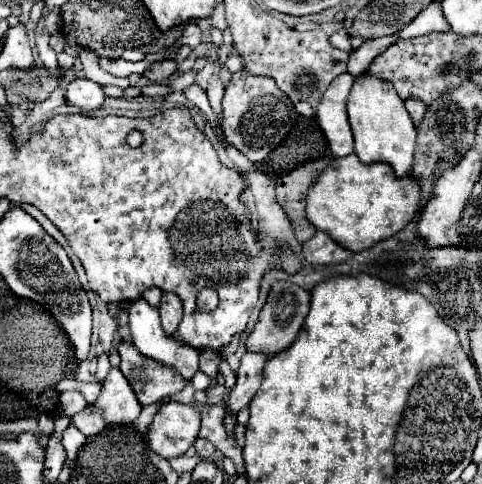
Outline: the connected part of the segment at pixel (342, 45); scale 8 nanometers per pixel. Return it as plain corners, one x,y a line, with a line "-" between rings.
340,30
340,32
332,34
332,36
330,36
330,42
332,42
332,46
336,46
336,48
340,48
340,50
346,50
346,52
352,52
352,50
354,50
352,44
350,44
350,36
348,36
346,30

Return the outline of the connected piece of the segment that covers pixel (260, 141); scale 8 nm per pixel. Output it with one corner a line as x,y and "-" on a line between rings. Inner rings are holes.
246,70
232,74
222,98
222,132
226,140
246,154
254,164
262,162
296,124
298,112
294,112
292,102
284,92
278,92
272,78
254,76

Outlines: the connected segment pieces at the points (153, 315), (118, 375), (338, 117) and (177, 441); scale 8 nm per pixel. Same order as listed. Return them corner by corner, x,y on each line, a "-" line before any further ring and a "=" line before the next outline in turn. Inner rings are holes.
140,298
140,300
136,300
136,302
130,304
128,312
130,312
132,340
134,340
134,346
138,348
138,352
142,352
146,358
156,360
156,362
162,364
162,366
168,366
168,368
178,370
186,380
190,380
190,378
198,372
198,350
190,348
188,344
180,344
178,340
170,338
170,336
162,330
158,308
152,308
144,298
=
110,368
96,404
102,408
104,420
108,424
130,424
142,410
120,368
=
340,74
338,78
334,78
326,94
322,96
316,112
318,124
324,130
334,156
348,156
354,152
352,130
346,116
346,98
350,94
352,84
354,84
352,74
=
166,402
158,408
150,430
150,448
162,458
182,456
198,438
200,412
190,404

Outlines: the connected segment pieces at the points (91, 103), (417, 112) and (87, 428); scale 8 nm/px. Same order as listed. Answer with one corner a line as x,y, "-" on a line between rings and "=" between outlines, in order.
74,78
68,88
66,88
66,100
80,108
80,110
98,110
104,102
104,94
102,94
102,86
86,80
86,78
=
406,100
404,104
406,104
406,110
408,110
408,114
412,116
414,124
418,126
418,124
422,122
422,118
424,118
424,112
426,112
426,104
422,104
422,100
=
86,406
84,410
80,410
78,414
72,416
72,424
84,434
84,436
94,436
98,432
104,430
106,422
102,420
102,412
98,410
90,410
90,406

